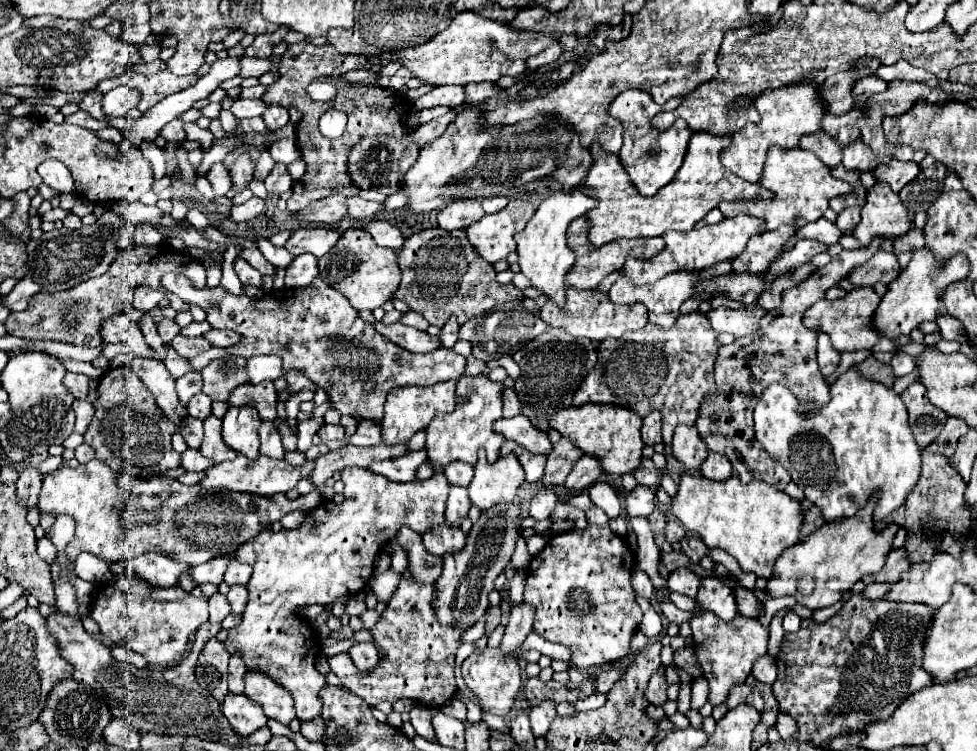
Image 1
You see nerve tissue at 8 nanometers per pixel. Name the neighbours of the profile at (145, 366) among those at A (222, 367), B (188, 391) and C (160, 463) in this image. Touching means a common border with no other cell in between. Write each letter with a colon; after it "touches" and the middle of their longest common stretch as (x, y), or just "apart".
A: apart
B: touches (178, 395)
C: touches (140, 379)

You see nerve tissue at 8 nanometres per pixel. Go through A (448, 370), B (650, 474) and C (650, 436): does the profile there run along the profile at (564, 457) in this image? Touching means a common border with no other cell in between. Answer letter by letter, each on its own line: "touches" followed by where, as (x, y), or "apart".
A: apart
B: apart
C: apart

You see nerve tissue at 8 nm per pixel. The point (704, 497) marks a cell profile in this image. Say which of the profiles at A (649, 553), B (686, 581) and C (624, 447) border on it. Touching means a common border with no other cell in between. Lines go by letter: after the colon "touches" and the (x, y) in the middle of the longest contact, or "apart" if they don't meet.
A: apart
B: apart
C: apart

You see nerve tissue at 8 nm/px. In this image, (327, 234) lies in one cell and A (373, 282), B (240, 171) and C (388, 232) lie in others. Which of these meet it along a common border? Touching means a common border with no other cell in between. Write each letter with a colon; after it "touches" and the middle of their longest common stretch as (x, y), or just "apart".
A: touches (329, 248)
B: apart
C: apart

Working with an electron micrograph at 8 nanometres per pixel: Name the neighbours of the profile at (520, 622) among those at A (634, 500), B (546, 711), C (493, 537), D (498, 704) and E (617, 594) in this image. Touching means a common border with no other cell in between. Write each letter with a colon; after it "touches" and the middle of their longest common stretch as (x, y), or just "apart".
A: apart
B: apart
C: apart
D: touches (504, 651)
E: touches (533, 614)

